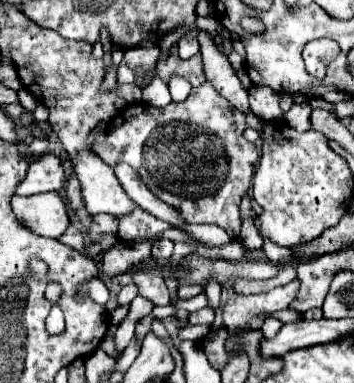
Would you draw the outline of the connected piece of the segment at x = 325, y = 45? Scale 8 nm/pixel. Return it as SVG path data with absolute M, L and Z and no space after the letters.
M314 40L306 44L302 51L306 72L314 78L324 78L326 64L322 60L334 60L338 56L338 44L334 40Z

